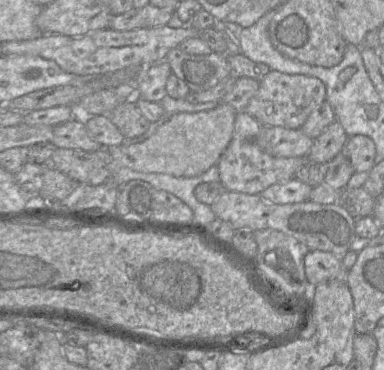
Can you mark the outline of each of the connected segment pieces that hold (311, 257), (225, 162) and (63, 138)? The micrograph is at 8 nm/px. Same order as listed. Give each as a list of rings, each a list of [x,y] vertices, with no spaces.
[[[310,250],[304,258],[305,275],[313,285],[329,280],[345,280],[347,269],[341,261],[341,257],[331,252]]]
[[[245,111],[236,114],[234,122],[233,137],[217,162],[219,171],[219,183],[224,191],[240,192],[244,194],[260,194],[274,184],[283,184],[295,178],[297,170],[306,162],[310,161],[307,157],[273,157],[262,151],[255,142],[255,138],[261,130],[262,125]]]
[[[74,119],[54,126],[52,143],[57,148],[81,149],[86,152],[103,148],[90,137],[86,125]]]

